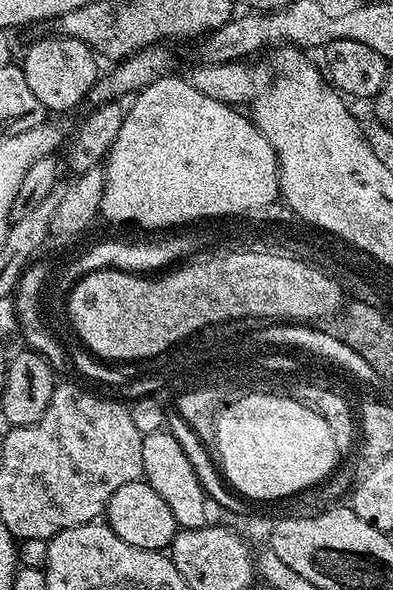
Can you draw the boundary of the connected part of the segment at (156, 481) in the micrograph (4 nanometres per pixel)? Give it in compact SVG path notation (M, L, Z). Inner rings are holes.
M161 430L144 437L142 442L143 479L150 482L152 489L162 497L162 502L166 502L166 506L170 506L170 510L180 528L203 528L205 525L200 520L200 512L210 512L210 502L204 497L203 486L195 480L196 468L192 465L192 460L188 457L188 452L184 449L183 442L174 433L168 431Z

